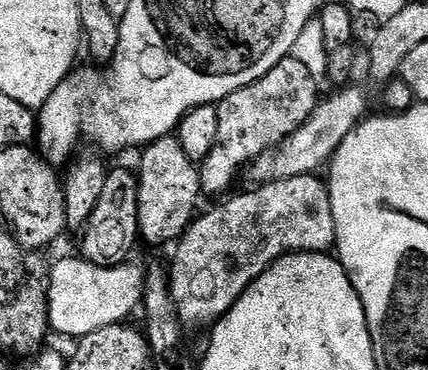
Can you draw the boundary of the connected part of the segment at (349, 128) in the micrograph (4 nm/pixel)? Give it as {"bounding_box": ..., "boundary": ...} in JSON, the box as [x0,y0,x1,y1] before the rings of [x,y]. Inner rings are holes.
{"bounding_box":[248,85,367,183],"boundary":[[[347,85],[338,88],[331,98],[323,97],[318,107],[312,112],[310,119],[299,130],[292,132],[269,154],[262,154],[249,167],[248,174],[255,179],[255,183],[288,180],[292,176],[304,176],[321,171],[333,158],[334,153],[344,144],[344,136],[352,132],[367,117],[366,94],[361,85]],[[346,89],[347,90],[342,90]]]}

